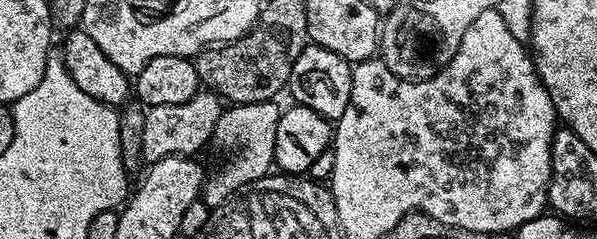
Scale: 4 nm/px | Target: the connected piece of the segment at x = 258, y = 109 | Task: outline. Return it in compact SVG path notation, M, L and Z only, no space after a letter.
M273 100L268 102L243 103L235 104L223 110L221 117L217 119L216 129L214 130L214 136L212 138L213 142L226 147L241 146L244 148L244 153L230 162L226 167L216 172L212 178L210 178L210 176L207 178L207 181L203 184L202 194L202 201L207 207L211 209L221 207L226 203L227 199L231 198L242 189L240 187L244 186L246 183L250 183L250 185L257 183L273 170L275 164L276 125L279 123L279 117L282 112L281 106L278 107L276 104L277 102Z

